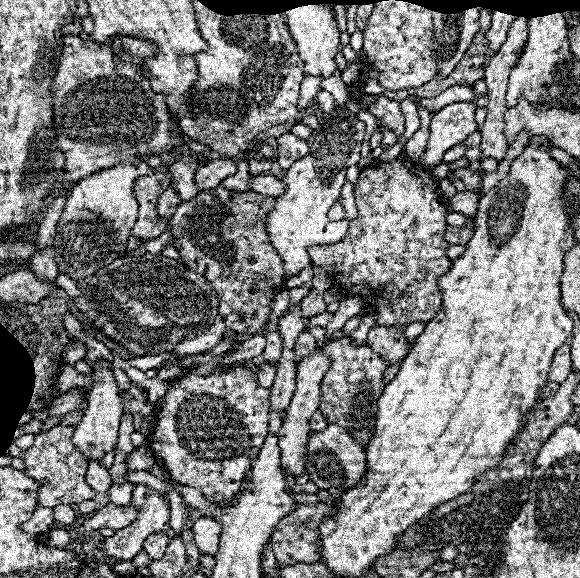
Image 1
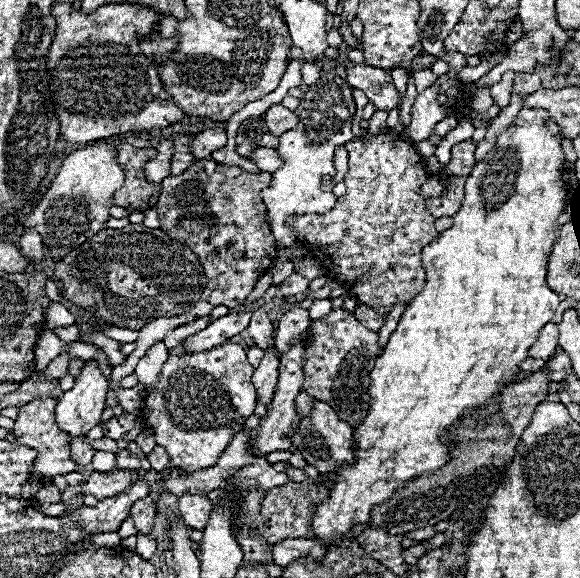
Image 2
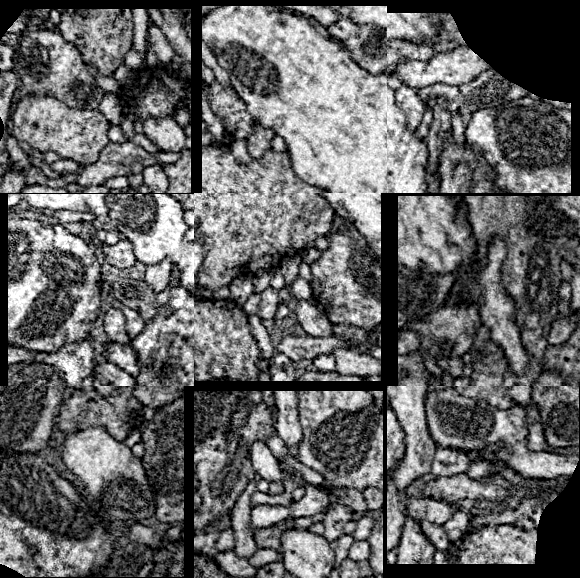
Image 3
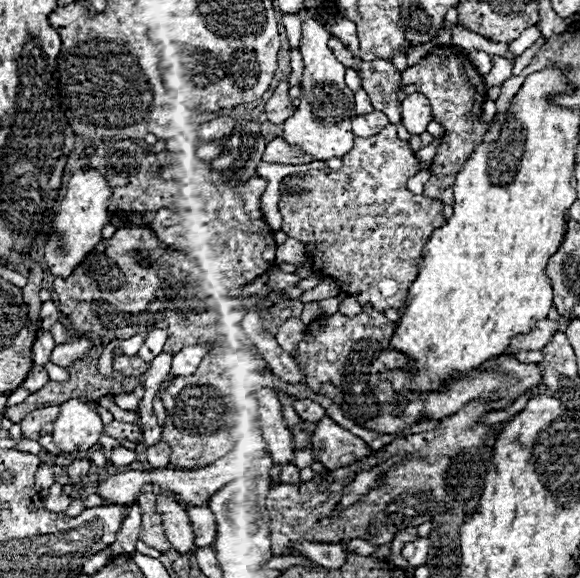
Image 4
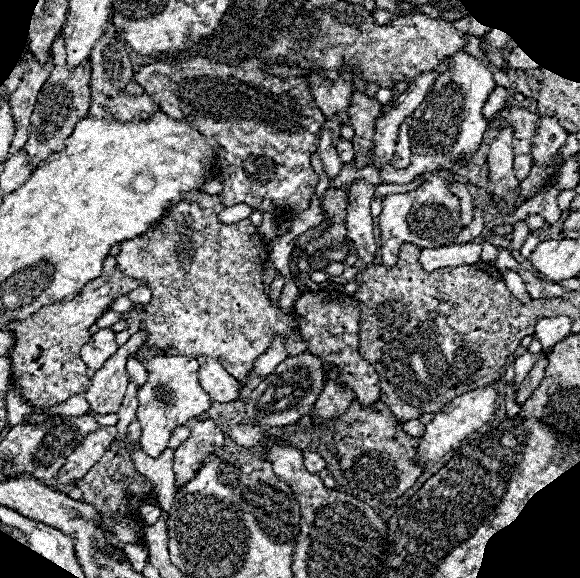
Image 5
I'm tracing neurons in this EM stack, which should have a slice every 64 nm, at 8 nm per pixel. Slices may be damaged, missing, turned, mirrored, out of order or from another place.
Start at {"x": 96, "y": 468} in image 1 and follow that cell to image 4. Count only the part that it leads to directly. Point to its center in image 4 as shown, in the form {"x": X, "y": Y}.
{"x": 77, "y": 471}

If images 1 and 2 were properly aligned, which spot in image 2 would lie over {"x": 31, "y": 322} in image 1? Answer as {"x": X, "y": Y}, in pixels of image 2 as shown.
{"x": 18, "y": 291}

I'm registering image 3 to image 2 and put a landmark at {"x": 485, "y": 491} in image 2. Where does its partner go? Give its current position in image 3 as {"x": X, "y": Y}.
{"x": 547, "y": 206}

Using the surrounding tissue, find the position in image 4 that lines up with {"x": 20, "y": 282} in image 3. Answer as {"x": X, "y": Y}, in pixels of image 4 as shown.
{"x": 215, "y": 27}

